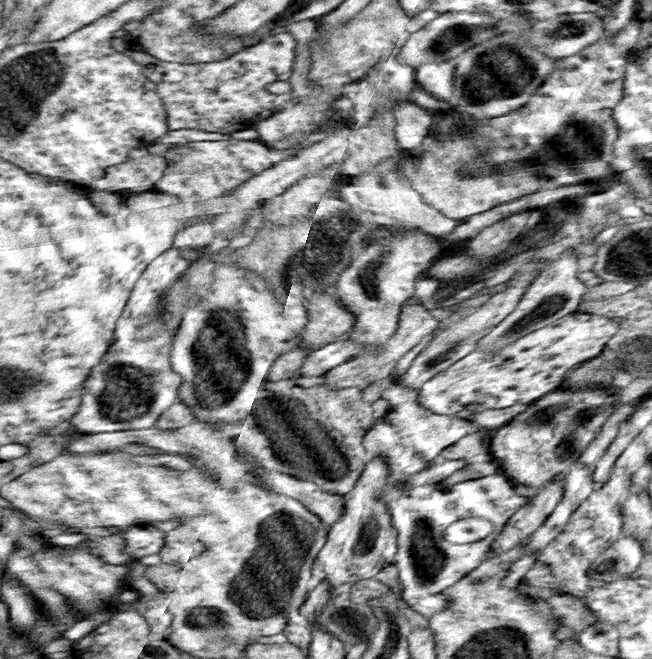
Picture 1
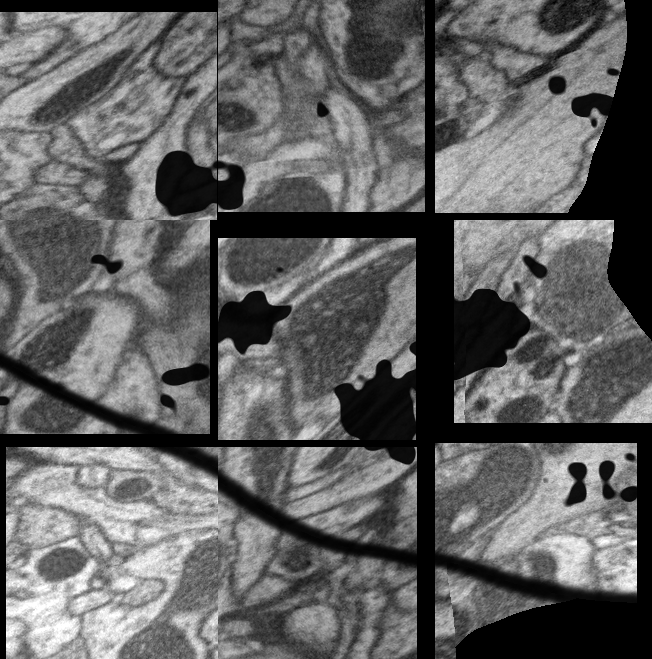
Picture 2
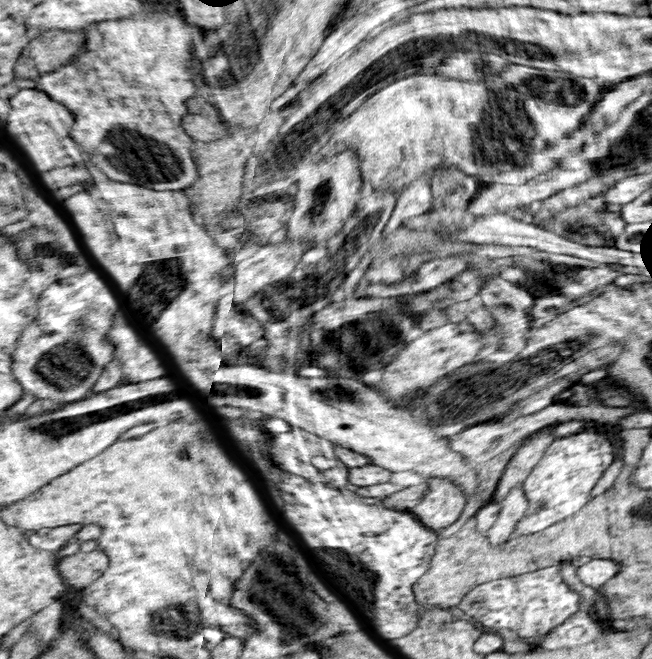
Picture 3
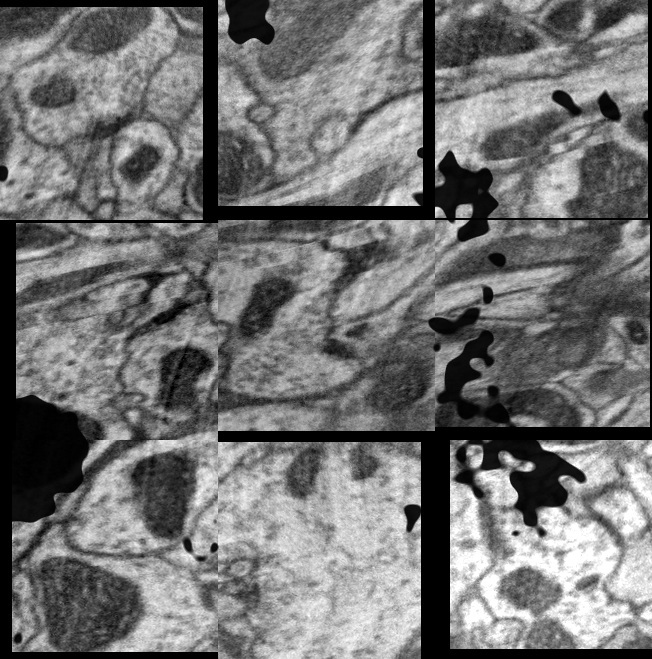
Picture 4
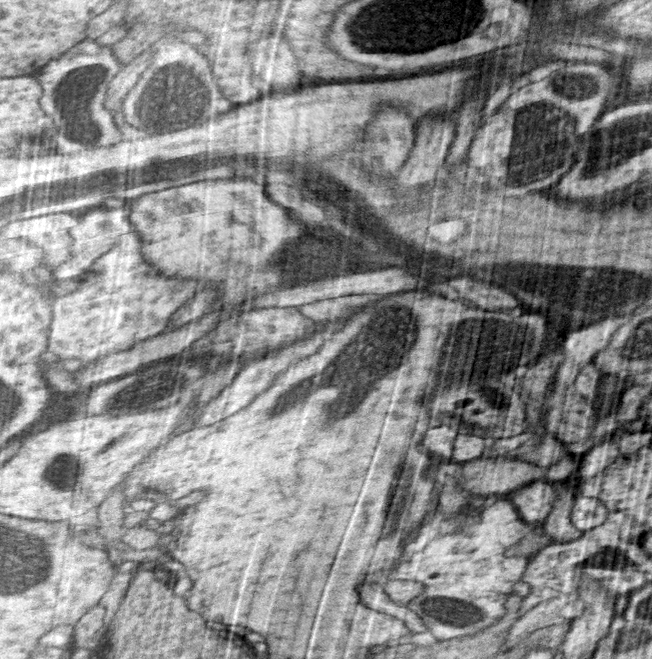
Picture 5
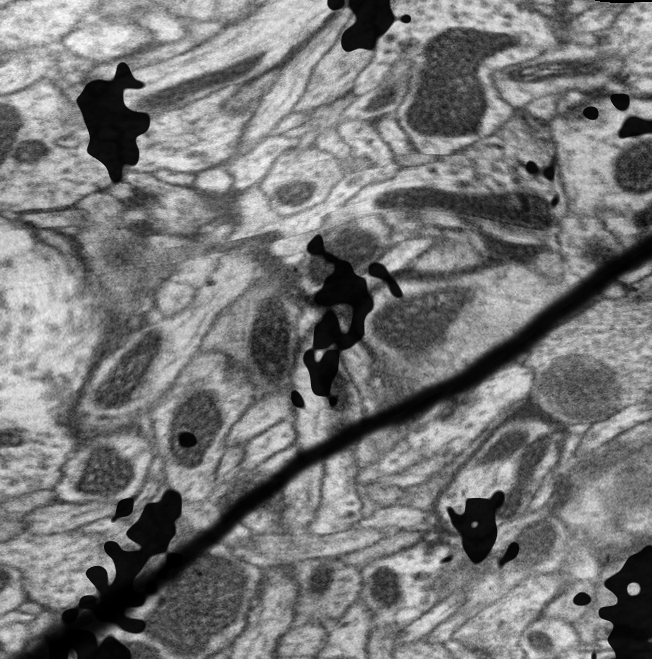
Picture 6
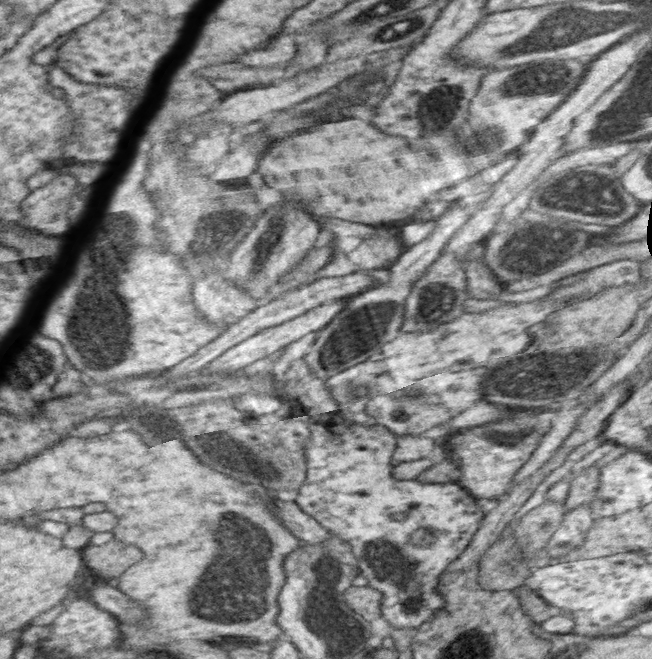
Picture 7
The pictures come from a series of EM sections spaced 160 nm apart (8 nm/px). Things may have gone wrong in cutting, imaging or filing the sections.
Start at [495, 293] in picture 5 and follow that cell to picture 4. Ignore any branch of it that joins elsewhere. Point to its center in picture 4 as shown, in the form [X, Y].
[522, 306]

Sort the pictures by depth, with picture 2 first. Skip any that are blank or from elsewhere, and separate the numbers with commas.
2, 6, 1, 7, 3, 4, 5

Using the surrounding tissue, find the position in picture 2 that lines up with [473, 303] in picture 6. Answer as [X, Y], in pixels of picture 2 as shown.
[410, 259]

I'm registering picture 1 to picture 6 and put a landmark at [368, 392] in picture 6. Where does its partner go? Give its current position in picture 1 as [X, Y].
[411, 324]

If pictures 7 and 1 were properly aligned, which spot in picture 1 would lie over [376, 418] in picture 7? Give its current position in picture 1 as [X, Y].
[446, 409]

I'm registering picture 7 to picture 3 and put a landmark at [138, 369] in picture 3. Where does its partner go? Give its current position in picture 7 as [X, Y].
[95, 357]

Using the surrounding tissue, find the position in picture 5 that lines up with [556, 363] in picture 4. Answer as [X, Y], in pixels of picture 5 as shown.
[501, 354]

